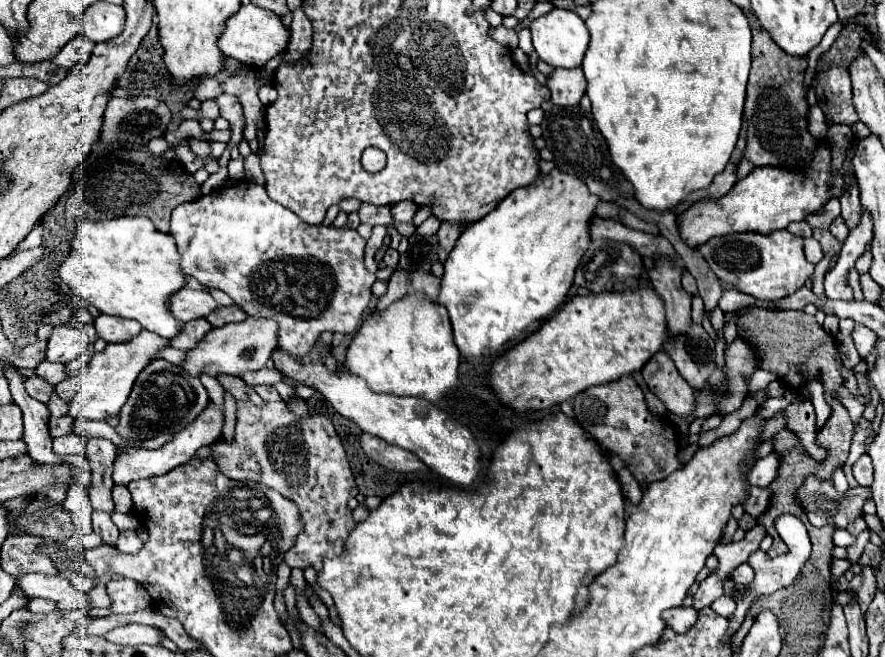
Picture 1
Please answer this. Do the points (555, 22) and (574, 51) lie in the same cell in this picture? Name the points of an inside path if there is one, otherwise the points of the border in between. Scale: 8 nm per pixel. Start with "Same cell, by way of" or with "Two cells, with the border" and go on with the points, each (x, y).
Same cell, by way of (568, 37)

